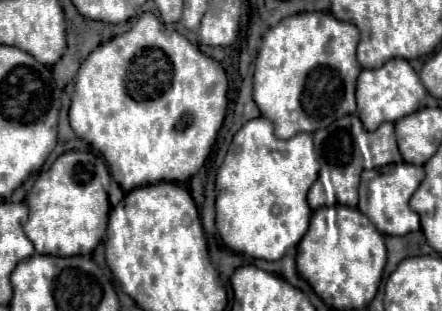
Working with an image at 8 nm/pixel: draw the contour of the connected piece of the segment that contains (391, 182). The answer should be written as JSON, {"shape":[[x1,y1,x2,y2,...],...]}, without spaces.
{"shape":[[408,162,388,164,376,170,364,170,360,180,360,204,358,210,370,218,370,222,382,234,404,236,408,232,420,230,420,216,410,208,410,198,424,178,424,168]]}

